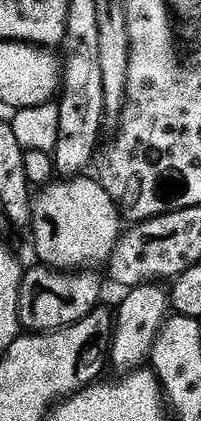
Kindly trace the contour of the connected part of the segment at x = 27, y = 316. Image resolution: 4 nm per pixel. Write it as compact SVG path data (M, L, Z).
M33 263L21 274L21 291L17 300L17 319L25 331L44 331L69 325L83 319L92 309L98 308L101 297L102 274L85 267L80 271L55 269L48 265Z

